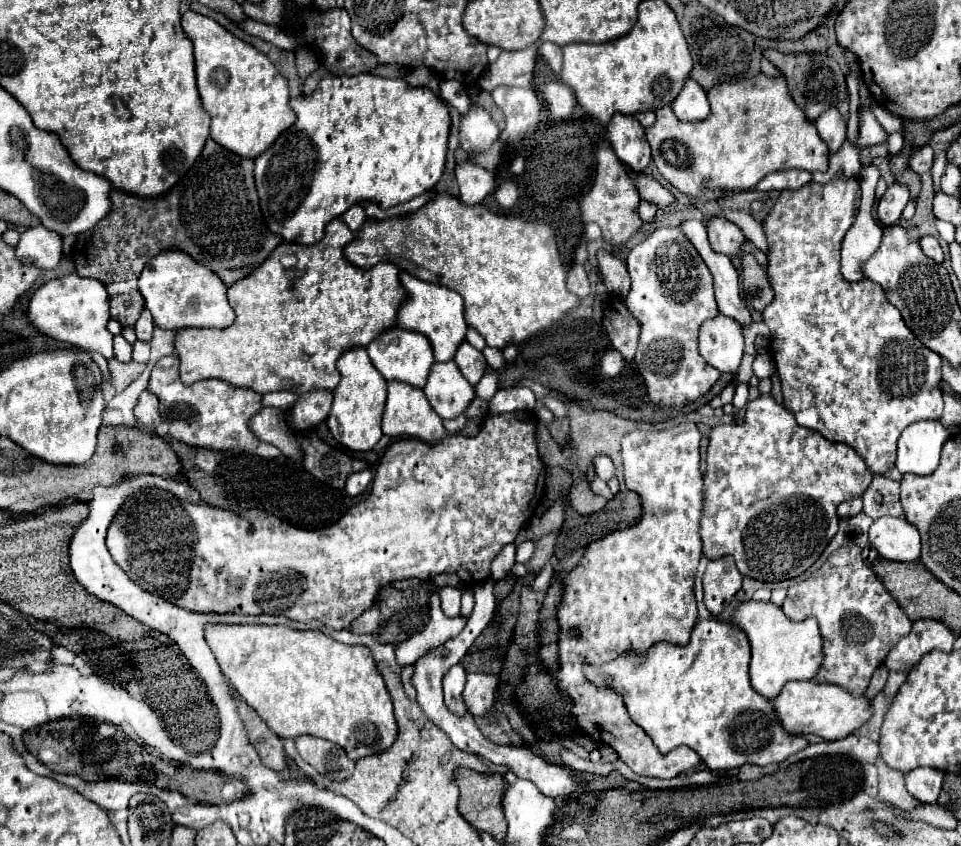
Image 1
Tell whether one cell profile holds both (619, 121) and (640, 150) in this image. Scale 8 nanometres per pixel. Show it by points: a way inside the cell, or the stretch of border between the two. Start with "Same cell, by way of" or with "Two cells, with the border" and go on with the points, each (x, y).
Same cell, by way of (620, 151), (629, 151)

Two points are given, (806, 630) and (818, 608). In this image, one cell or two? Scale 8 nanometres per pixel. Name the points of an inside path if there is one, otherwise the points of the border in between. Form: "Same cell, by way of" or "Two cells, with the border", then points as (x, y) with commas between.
Two cells, with the border (781, 606), (784, 615), (788, 619), (798, 622), (814, 618), (818, 622), (822, 636), (823, 659), (821, 667), (818, 669), (813, 680)

